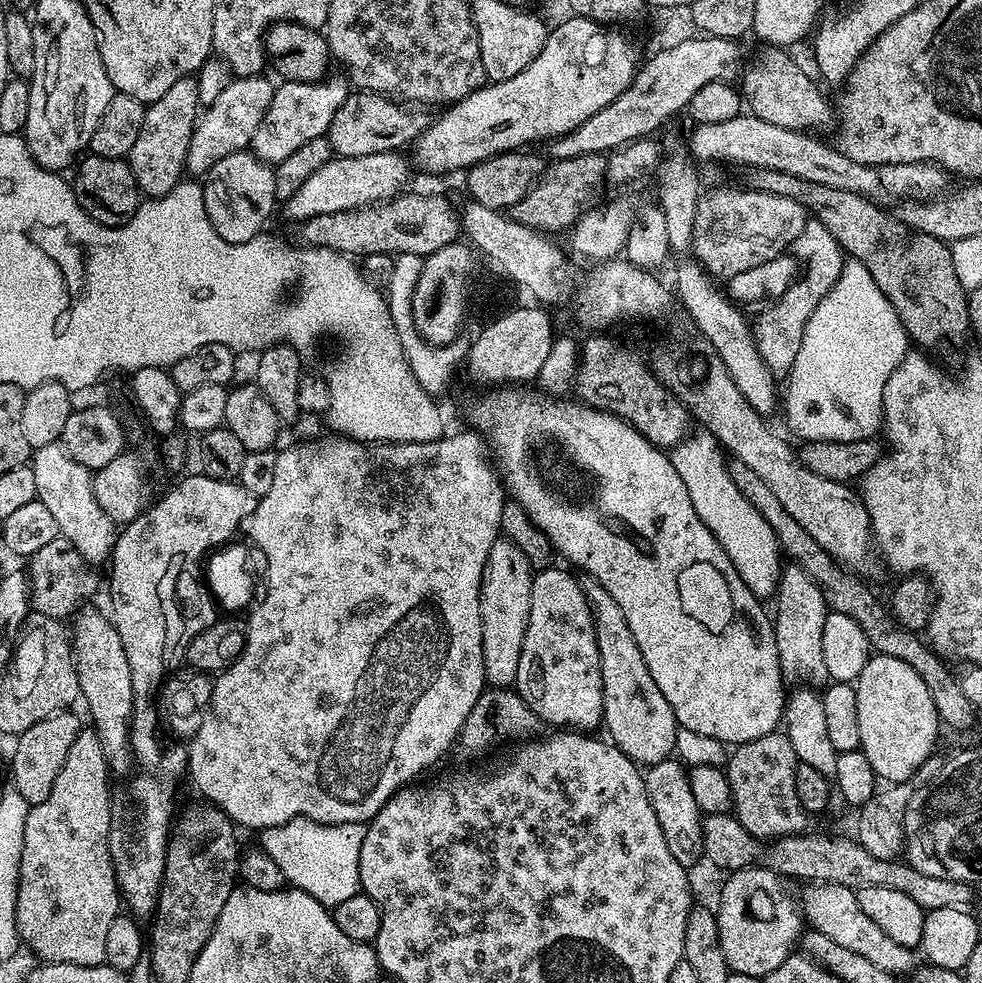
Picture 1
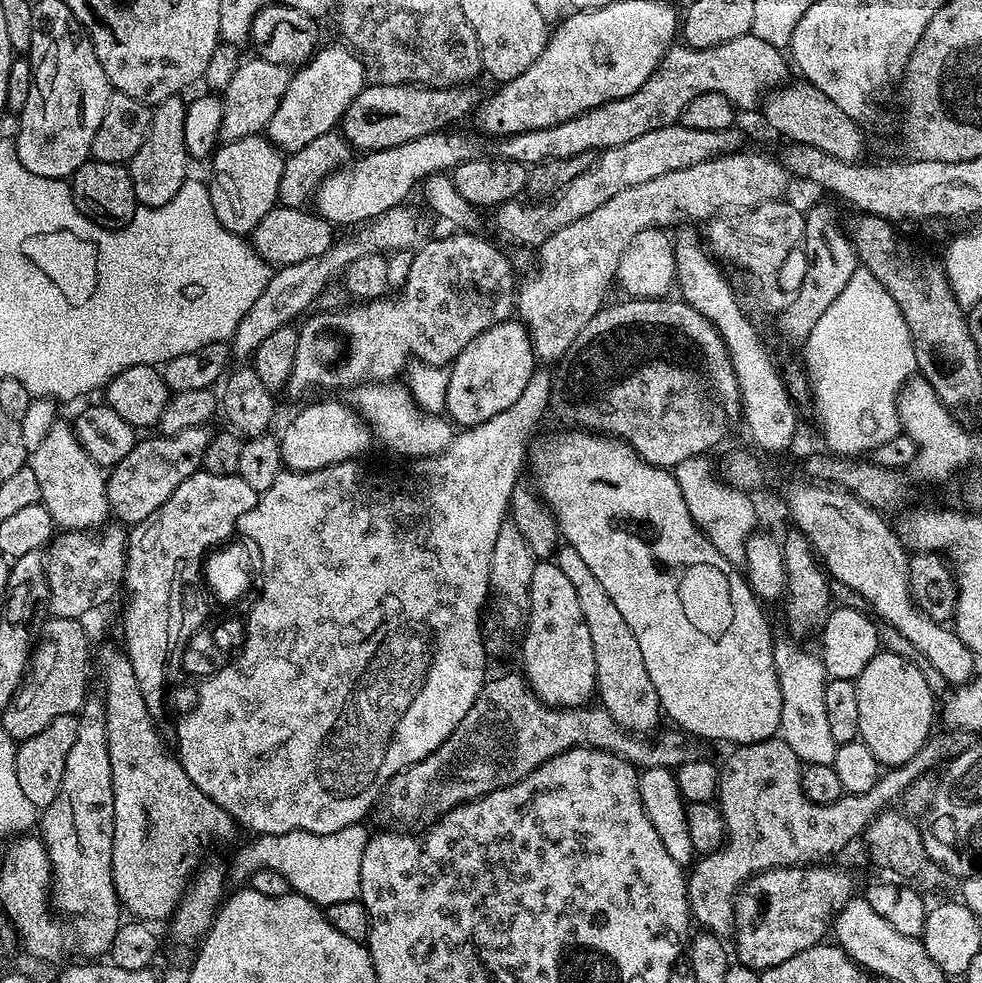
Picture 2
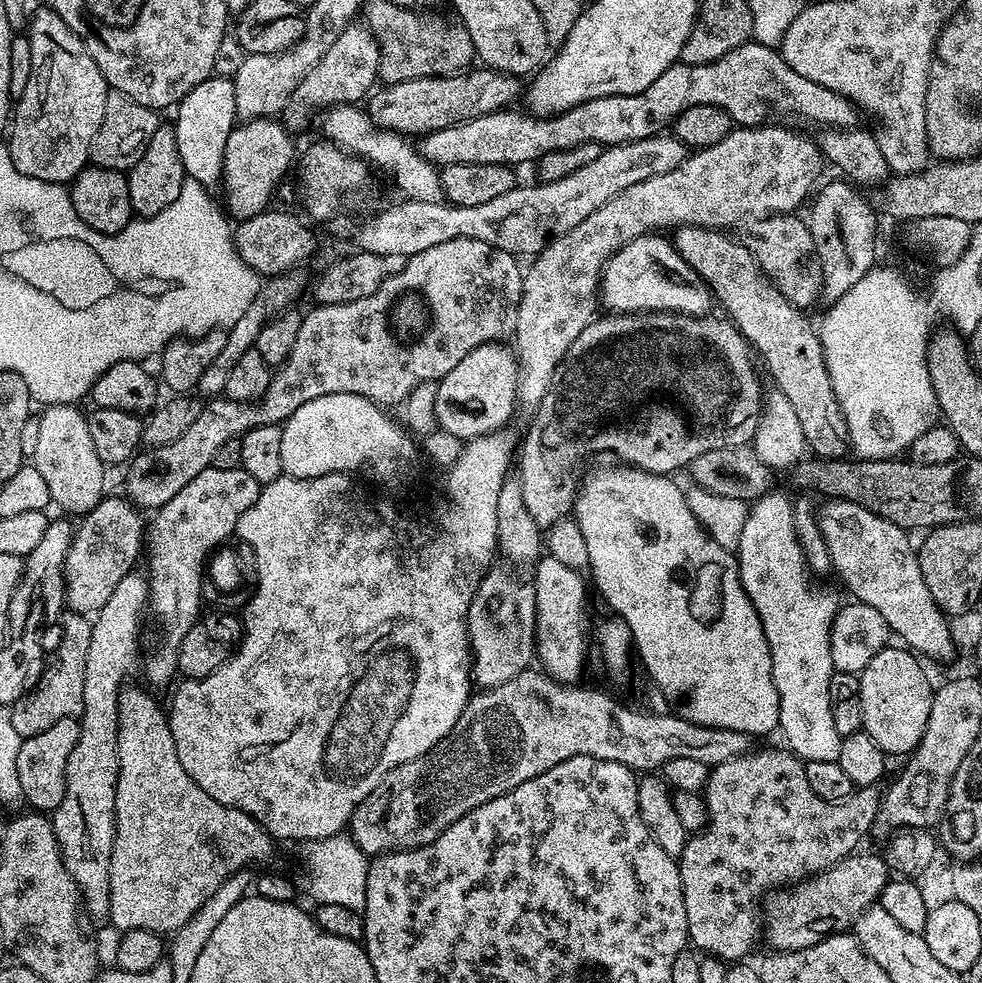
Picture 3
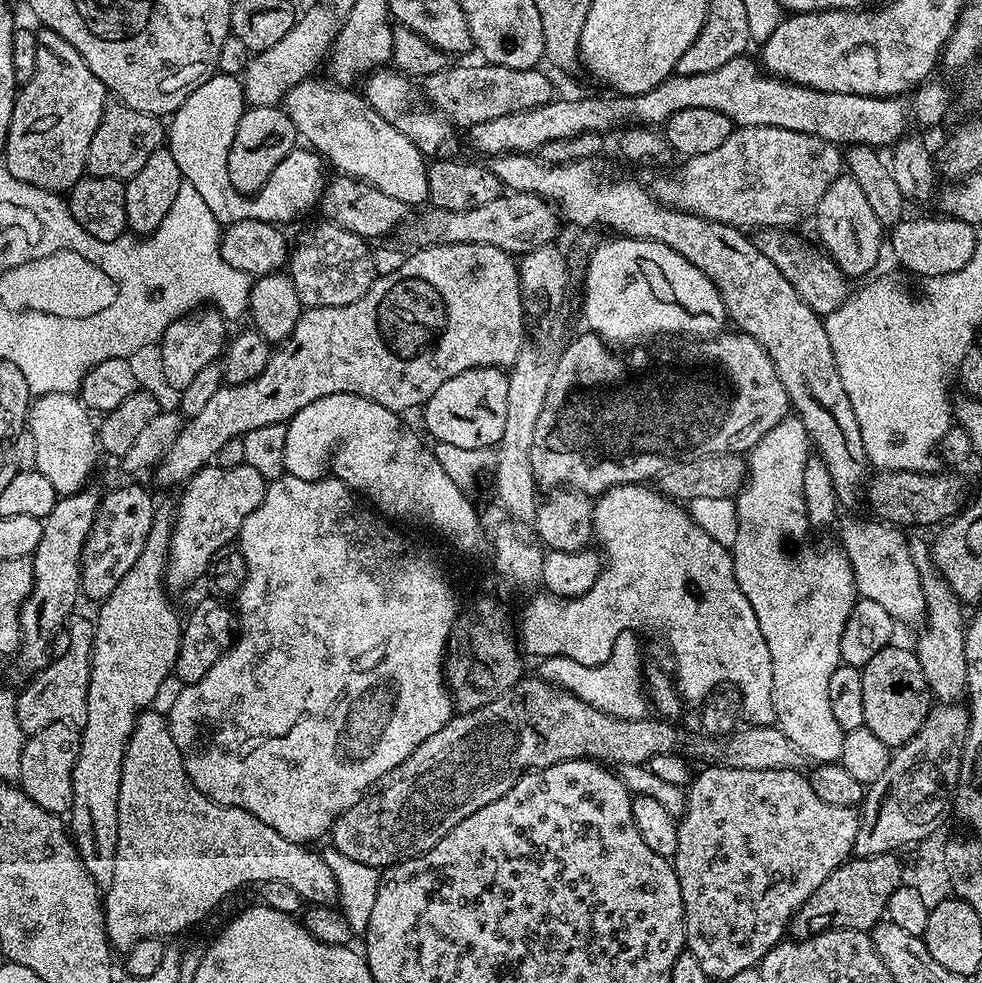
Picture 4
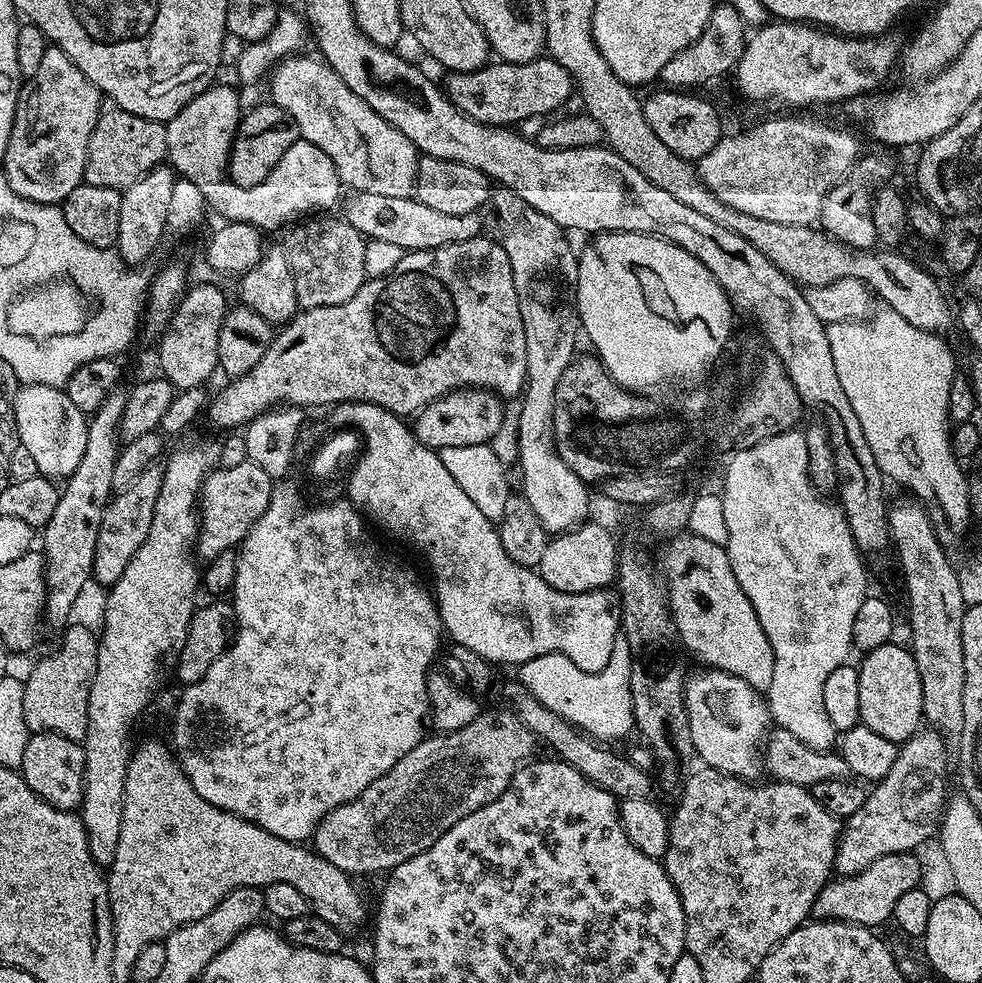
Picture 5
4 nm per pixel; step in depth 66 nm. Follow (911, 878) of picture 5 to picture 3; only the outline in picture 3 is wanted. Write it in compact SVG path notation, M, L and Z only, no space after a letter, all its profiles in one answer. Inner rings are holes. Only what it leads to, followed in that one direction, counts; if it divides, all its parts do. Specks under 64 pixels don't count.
M863 852L850 855L845 860L840 860L834 866L830 866L826 871L801 880L791 890L776 890L771 893L762 912L762 936L765 941L768 939L769 949L778 952L806 950L806 946L814 946L827 936L847 933L855 925L857 918L871 904L879 901L882 890L888 885L890 871L883 855L871 856L870 853Z

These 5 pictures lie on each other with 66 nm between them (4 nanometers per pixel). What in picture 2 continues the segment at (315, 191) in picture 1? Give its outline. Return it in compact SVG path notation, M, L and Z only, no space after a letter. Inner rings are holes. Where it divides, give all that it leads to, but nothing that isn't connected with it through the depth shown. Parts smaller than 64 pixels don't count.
M460 130L431 132L422 138L402 142L402 146L357 155L357 160L355 157L350 166L337 168L322 181L314 197L315 211L333 226L355 226L372 220L378 214L386 214L386 210L405 203L411 197L408 195L416 183L417 187L430 176L451 173L462 162L479 160L485 155L485 141L475 131L456 131Z

